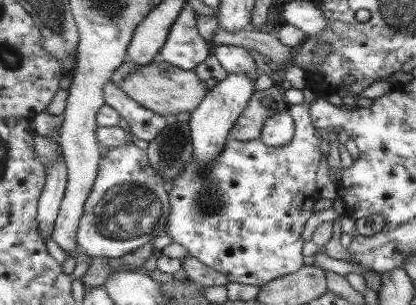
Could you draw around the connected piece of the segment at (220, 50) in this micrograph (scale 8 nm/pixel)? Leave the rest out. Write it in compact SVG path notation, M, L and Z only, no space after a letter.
M233 45L211 47L211 55L220 63L226 73L249 75L255 80L261 72L246 49Z

